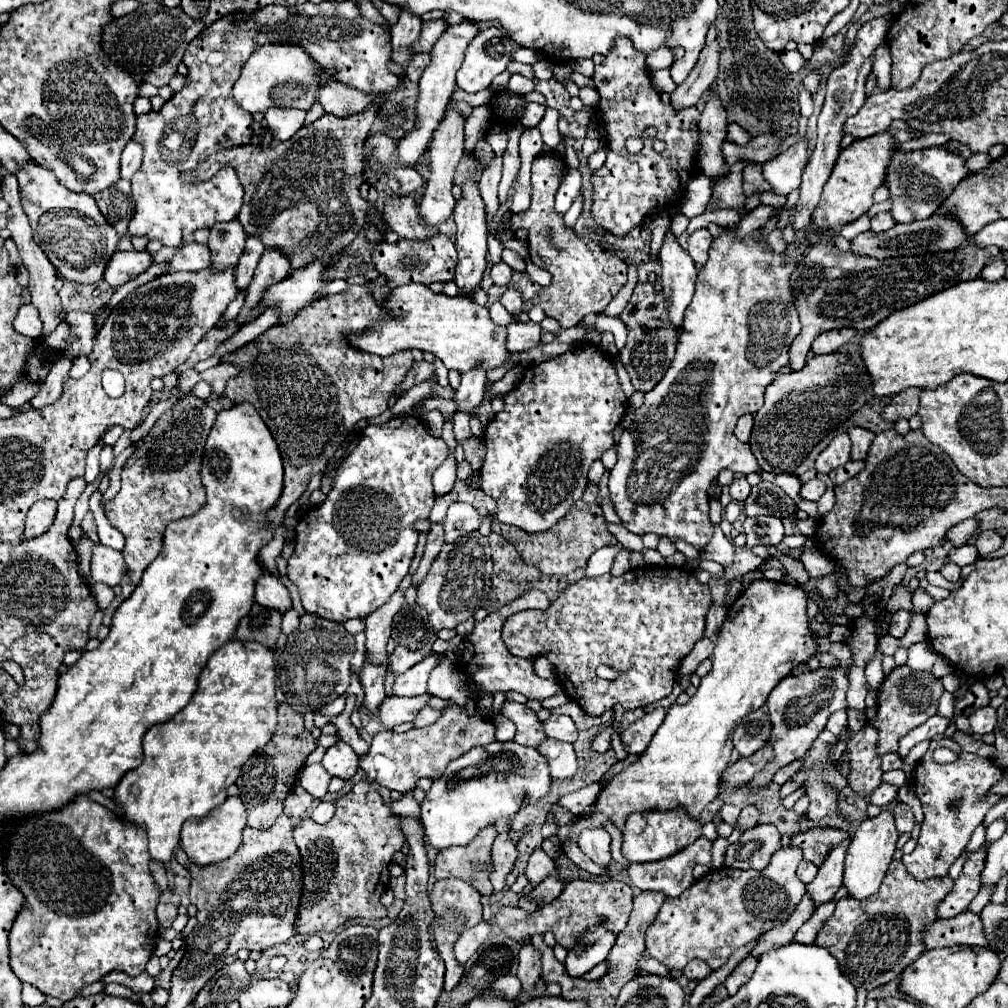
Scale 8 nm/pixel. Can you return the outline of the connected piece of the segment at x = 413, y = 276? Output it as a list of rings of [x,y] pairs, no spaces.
[[[445,234],[431,236],[429,240],[397,240],[395,244],[389,242],[379,242],[371,250],[373,258],[373,268],[387,280],[389,288],[397,288],[401,284],[433,284],[433,282],[451,282],[455,276],[455,266],[457,266],[457,248],[453,240]]]

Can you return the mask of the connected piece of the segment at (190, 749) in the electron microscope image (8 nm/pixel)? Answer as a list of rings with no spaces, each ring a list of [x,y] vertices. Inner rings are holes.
[[[229,640],[207,662],[199,678],[199,688],[191,702],[171,720],[151,726],[145,734],[145,758],[139,768],[127,772],[115,788],[115,802],[127,820],[145,828],[149,836],[149,854],[153,860],[167,862],[179,844],[181,824],[187,818],[201,818],[227,798],[227,788],[235,784],[241,766],[271,740],[277,726],[275,700],[275,658],[273,648],[257,642]]]

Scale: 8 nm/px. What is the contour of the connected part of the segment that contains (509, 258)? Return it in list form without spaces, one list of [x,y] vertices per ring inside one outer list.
[[[504,248],[501,257],[502,261],[506,262],[514,271],[525,272],[526,268],[522,268],[524,261],[515,251]]]

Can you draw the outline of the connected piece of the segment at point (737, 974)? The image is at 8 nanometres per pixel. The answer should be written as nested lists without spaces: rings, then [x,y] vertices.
[[[751,954],[745,956],[745,958],[737,964],[737,968],[735,968],[735,970],[727,976],[727,980],[725,980],[725,988],[729,990],[729,994],[735,994],[737,988],[741,988],[741,984],[745,984],[745,982],[751,978],[755,966],[757,966],[757,958],[751,956]]]

